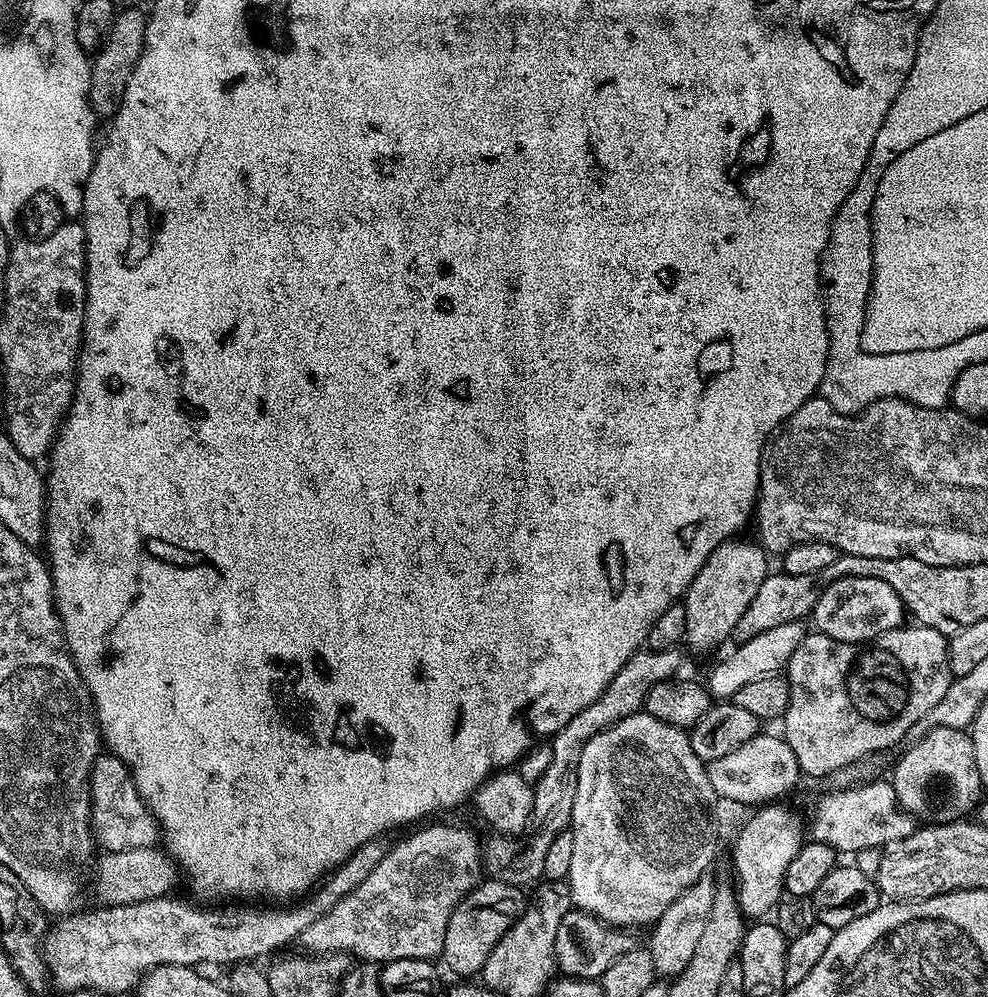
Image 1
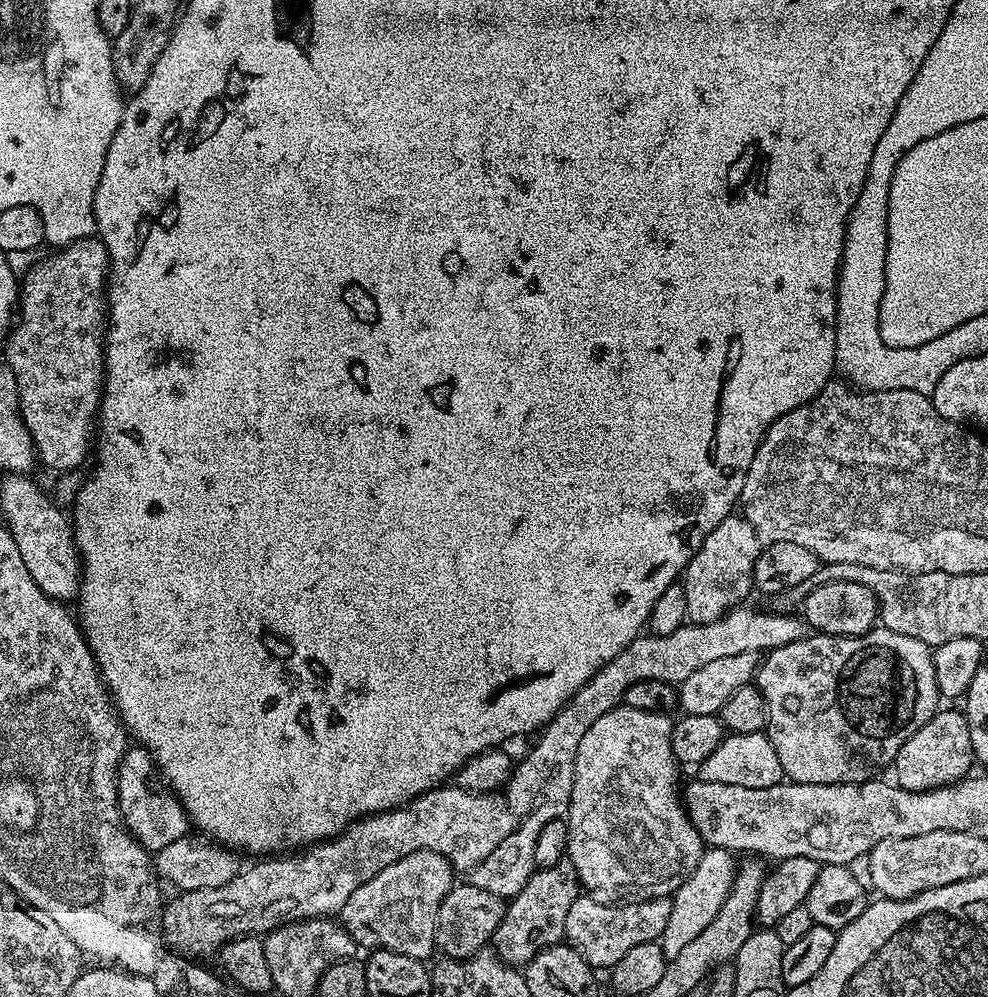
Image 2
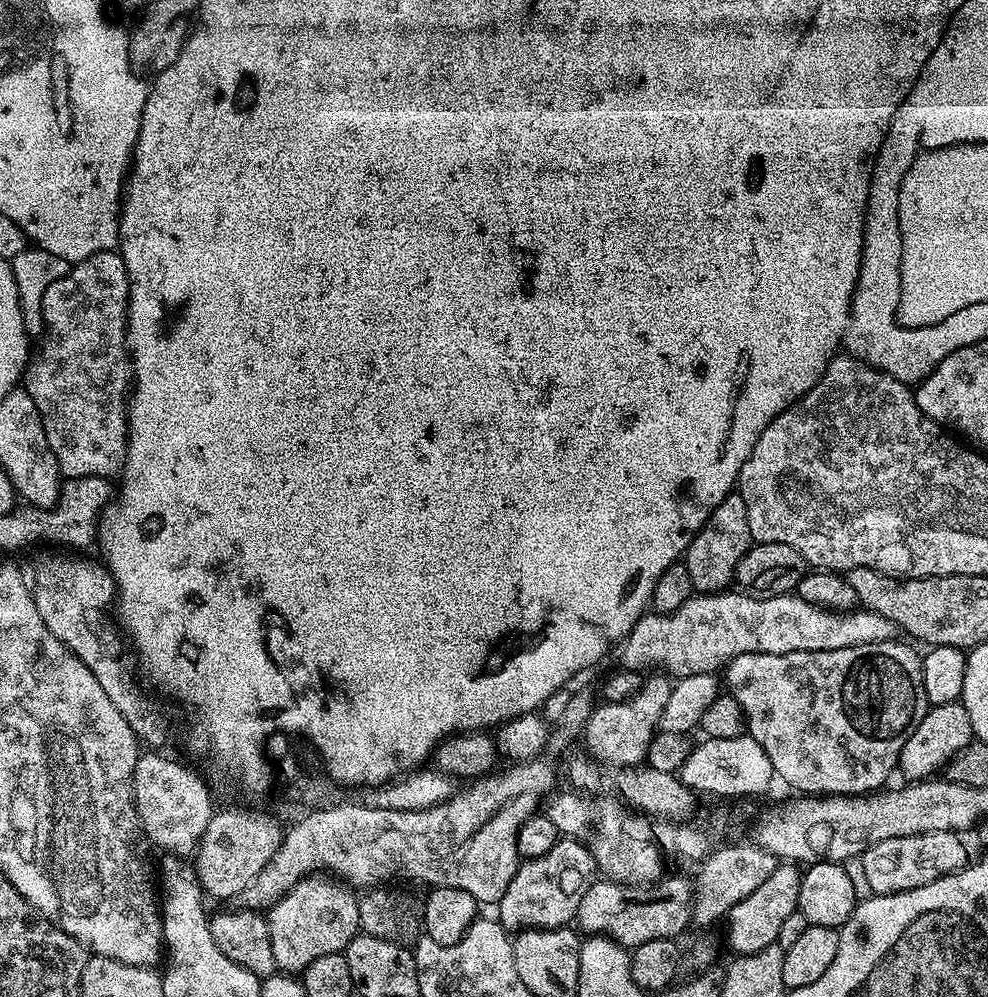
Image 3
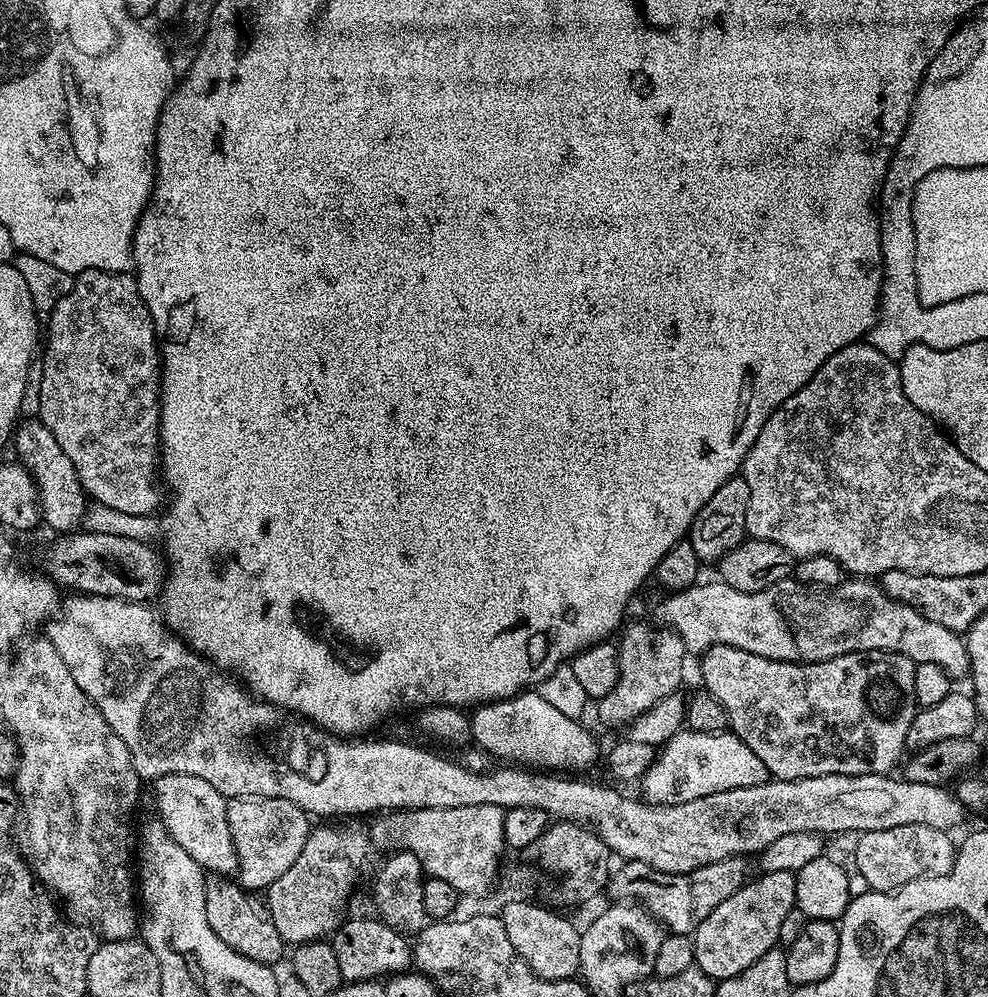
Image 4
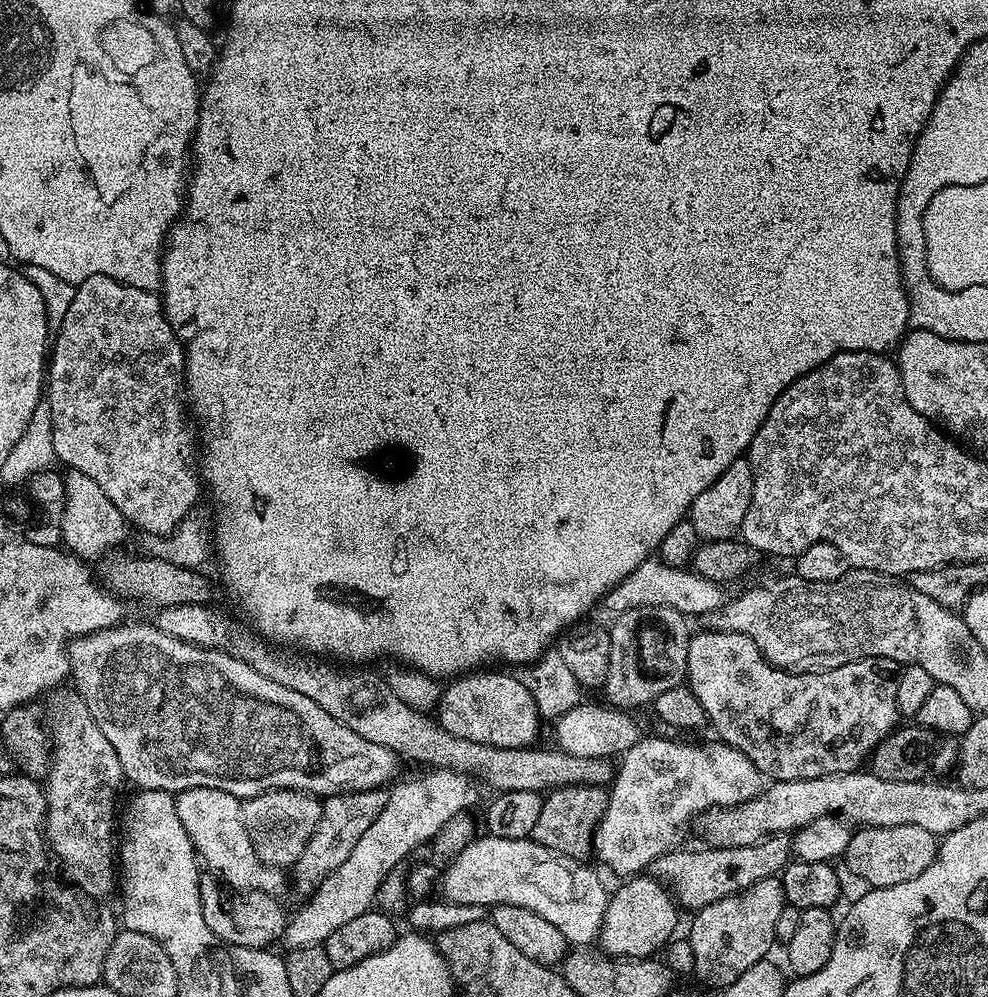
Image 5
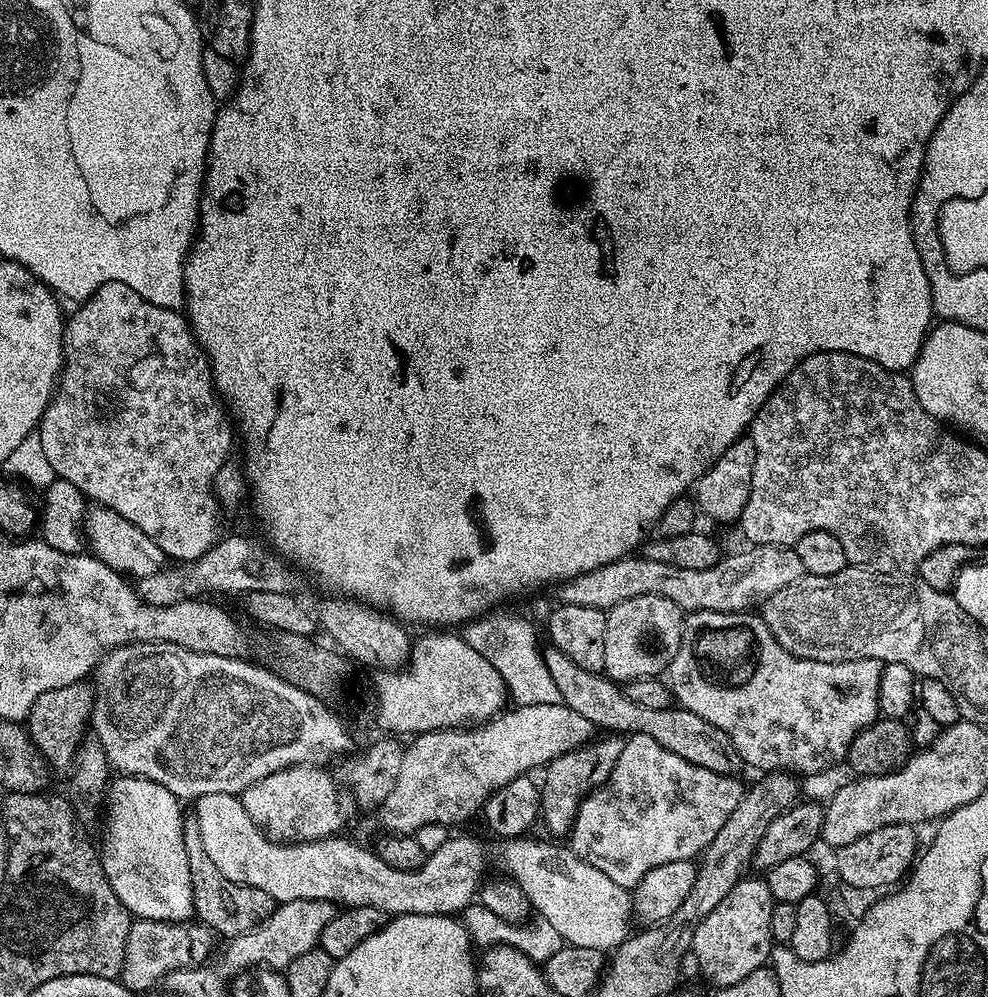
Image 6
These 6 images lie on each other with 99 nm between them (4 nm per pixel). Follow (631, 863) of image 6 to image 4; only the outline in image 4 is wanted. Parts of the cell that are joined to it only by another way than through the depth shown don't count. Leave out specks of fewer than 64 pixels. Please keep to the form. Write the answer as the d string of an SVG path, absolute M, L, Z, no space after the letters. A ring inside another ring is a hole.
M681 730L674 738L670 738L657 751L651 766L642 777L644 784L643 799L650 804L681 804L694 802L694 798L706 798L706 794L714 794L722 790L738 790L742 786L758 786L770 779L766 766L762 766L762 758L746 746L746 742L738 739L731 730L702 734L691 730Z

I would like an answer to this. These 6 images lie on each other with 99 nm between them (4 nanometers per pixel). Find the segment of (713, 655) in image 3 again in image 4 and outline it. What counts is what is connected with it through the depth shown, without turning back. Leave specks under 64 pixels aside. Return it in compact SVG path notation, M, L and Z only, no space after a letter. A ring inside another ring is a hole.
M789 578L778 582L774 586L770 586L766 590L758 590L757 592L743 592L742 590L734 590L730 586L726 586L723 582L715 582L716 584L704 584L705 582L697 582L691 588L686 588L682 592L675 592L667 595L666 600L662 601L656 608L655 619L659 621L663 627L671 628L676 633L676 637L684 643L685 649L689 653L703 654L714 646L734 646L746 650L750 654L758 654L762 658L770 658L771 660L785 660L791 664L813 664L814 662L822 662L830 658L838 658L842 654L854 654L855 652L899 652L900 655L910 658L912 663L918 664L937 664L940 669L947 672L949 677L956 676L967 677L970 669L968 666L968 646L965 637L958 632L946 630L946 626L938 626L938 622L930 622L930 618L926 618L918 610L914 610L908 604L904 604L900 600L895 600L893 596L888 596L880 589L879 583L873 582L868 578L848 578L844 583L839 584L834 590L825 590L823 588L813 588L809 585L800 583L795 578Z

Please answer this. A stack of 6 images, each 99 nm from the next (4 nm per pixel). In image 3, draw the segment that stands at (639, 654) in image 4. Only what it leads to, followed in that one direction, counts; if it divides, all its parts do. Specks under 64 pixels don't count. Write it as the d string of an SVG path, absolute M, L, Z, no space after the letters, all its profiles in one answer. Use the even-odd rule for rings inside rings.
M652 674L652 676L643 681L640 685L640 691L636 692L622 702L600 702L593 707L590 718L584 724L582 733L582 741L588 746L587 751L595 756L598 760L617 766L640 766L645 763L648 754L648 744L652 741L652 737L656 735L660 727L660 715L662 714L662 706L666 706L666 698L670 698L670 690L673 681L664 674Z

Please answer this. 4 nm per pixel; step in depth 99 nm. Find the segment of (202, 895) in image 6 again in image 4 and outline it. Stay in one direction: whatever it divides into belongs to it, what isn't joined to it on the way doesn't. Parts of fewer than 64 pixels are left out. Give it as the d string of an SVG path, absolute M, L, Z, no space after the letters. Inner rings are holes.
M215 874L205 875L204 889L206 922L210 922L210 930L214 930L230 950L269 966L276 966L283 956L285 959L286 945L274 926L274 918L263 895L243 888L235 879Z

